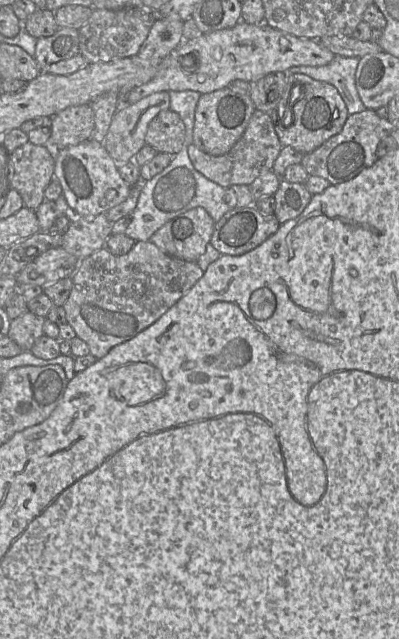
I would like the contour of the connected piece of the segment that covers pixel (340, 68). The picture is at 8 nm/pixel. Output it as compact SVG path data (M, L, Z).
M335 56L334 59L324 66L295 66L289 73L302 73L318 81L333 85L344 100L349 115L362 112L365 105L360 99L356 88L356 70L359 59L357 57Z

